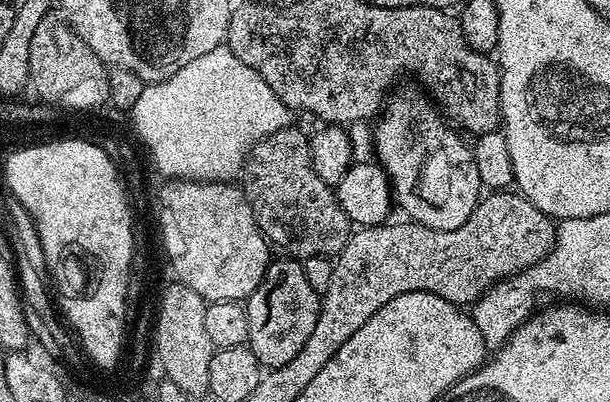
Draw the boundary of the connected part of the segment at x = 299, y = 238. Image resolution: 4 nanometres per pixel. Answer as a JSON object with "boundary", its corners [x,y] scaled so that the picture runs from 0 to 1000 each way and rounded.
{"boundary":[[[487,313],[452,323],[410,366],[410,381],[403,388],[402,408],[397,410],[393,465],[407,512],[413,512],[413,532],[438,600],[451,619],[470,617],[475,624],[470,629],[490,652],[507,637],[546,639],[561,624],[562,612],[575,592],[574,545],[564,532],[549,470],[528,450],[525,433],[518,433],[518,423],[511,415],[508,351],[503,331],[500,326],[495,331]]]}

